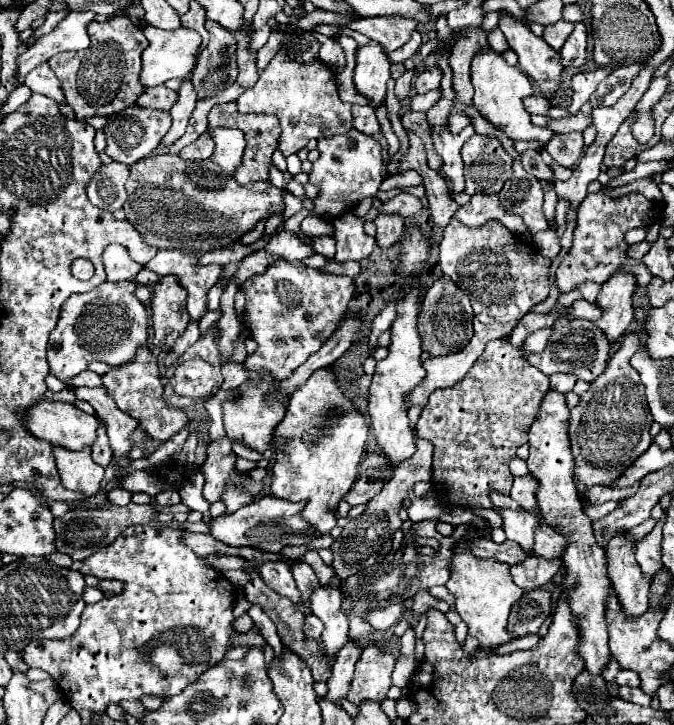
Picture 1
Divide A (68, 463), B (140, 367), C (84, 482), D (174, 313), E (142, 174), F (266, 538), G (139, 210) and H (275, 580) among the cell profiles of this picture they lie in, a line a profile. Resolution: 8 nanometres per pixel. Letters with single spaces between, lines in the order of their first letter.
A C
B
D
E G
F
H

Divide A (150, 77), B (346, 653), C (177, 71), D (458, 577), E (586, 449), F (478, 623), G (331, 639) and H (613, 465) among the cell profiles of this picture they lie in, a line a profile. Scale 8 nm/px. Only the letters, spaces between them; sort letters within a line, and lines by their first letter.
A C
B
D F
E H
G

